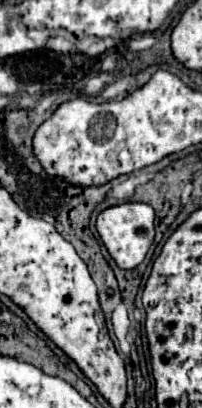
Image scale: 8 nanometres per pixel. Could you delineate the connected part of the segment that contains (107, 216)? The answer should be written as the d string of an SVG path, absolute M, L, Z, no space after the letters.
M128 202L104 210L96 220L98 234L120 268L136 268L154 242L154 208L144 202Z

